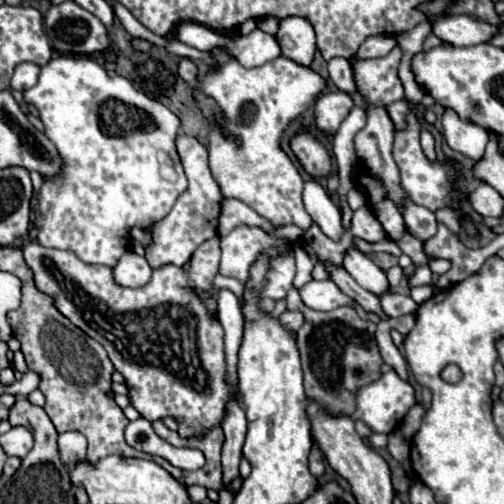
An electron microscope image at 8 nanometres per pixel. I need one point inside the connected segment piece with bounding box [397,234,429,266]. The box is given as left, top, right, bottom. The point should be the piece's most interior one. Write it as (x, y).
(409, 245)

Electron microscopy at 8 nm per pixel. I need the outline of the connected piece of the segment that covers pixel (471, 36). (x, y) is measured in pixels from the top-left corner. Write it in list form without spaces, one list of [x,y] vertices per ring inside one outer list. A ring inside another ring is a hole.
[[[453,14],[447,16],[433,26],[435,34],[453,44],[453,46],[477,46],[489,42],[493,36],[499,34],[499,26],[477,20],[469,14]]]

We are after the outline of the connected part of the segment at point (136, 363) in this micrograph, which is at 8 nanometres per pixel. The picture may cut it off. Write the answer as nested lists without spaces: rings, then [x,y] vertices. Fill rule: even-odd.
[[[211,238],[193,252],[189,272],[183,272],[175,264],[165,264],[153,270],[153,278],[147,286],[137,290],[119,286],[113,278],[113,270],[107,266],[85,264],[73,252],[45,248],[37,242],[29,242],[29,260],[25,262],[35,274],[37,288],[55,300],[59,312],[107,350],[115,370],[127,380],[131,406],[135,406],[143,418],[153,422],[155,418],[175,416],[181,436],[201,436],[223,420],[225,404],[231,396],[231,388],[225,382],[223,328],[217,318],[207,314],[195,294],[199,290],[213,290],[211,280],[219,272],[219,258],[219,238]]]

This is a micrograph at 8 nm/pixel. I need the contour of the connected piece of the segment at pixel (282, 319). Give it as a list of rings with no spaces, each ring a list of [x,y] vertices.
[[[285,310],[285,312],[279,316],[279,324],[281,324],[283,328],[287,328],[289,332],[293,332],[293,334],[301,328],[303,322],[305,322],[305,320],[303,320],[303,314],[301,314],[301,312],[289,312],[289,310]]]

